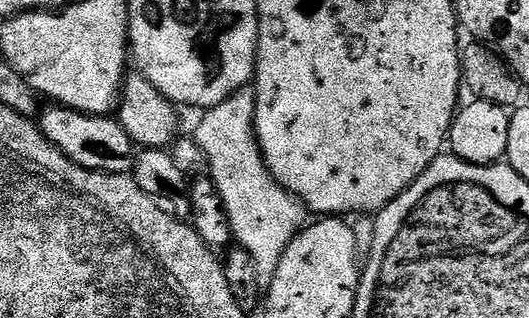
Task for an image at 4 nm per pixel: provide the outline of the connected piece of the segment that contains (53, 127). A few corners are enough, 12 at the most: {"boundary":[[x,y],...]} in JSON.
{"boundary":[[46,106],[42,133],[93,172],[131,171],[136,145],[113,115]]}

